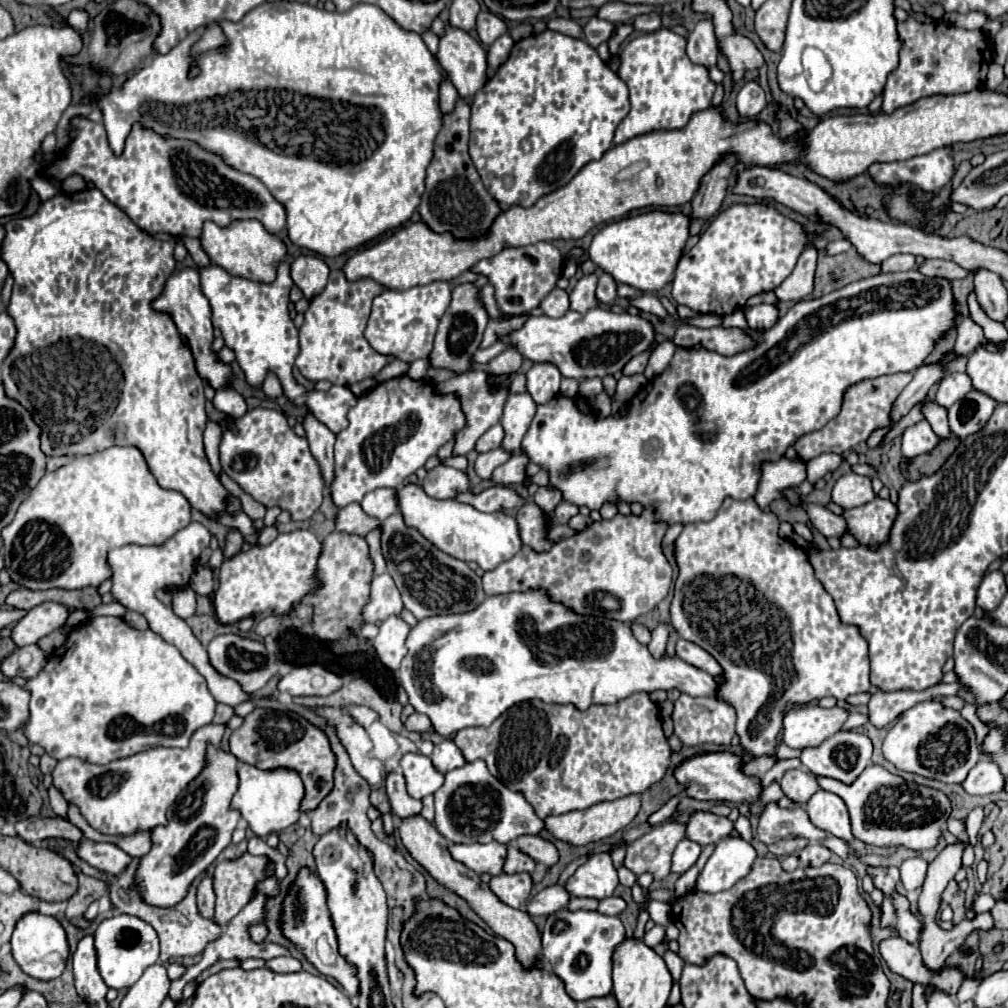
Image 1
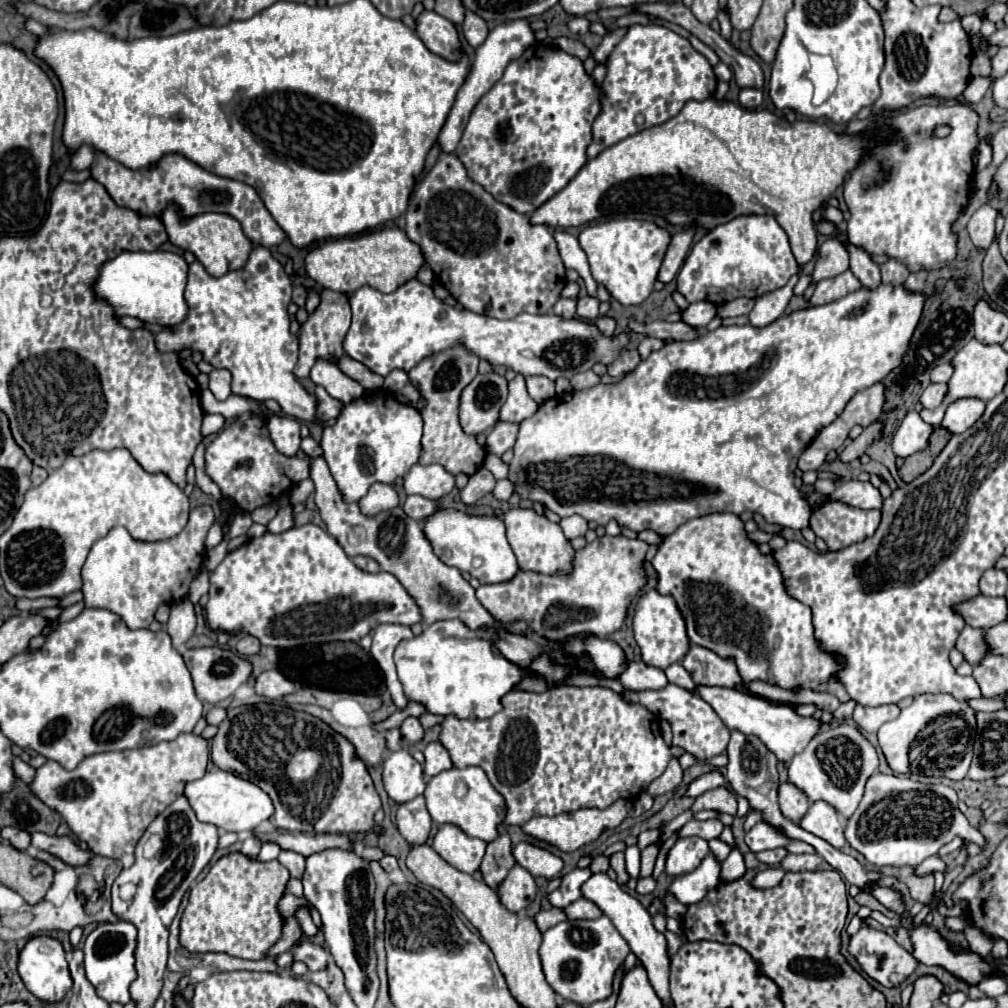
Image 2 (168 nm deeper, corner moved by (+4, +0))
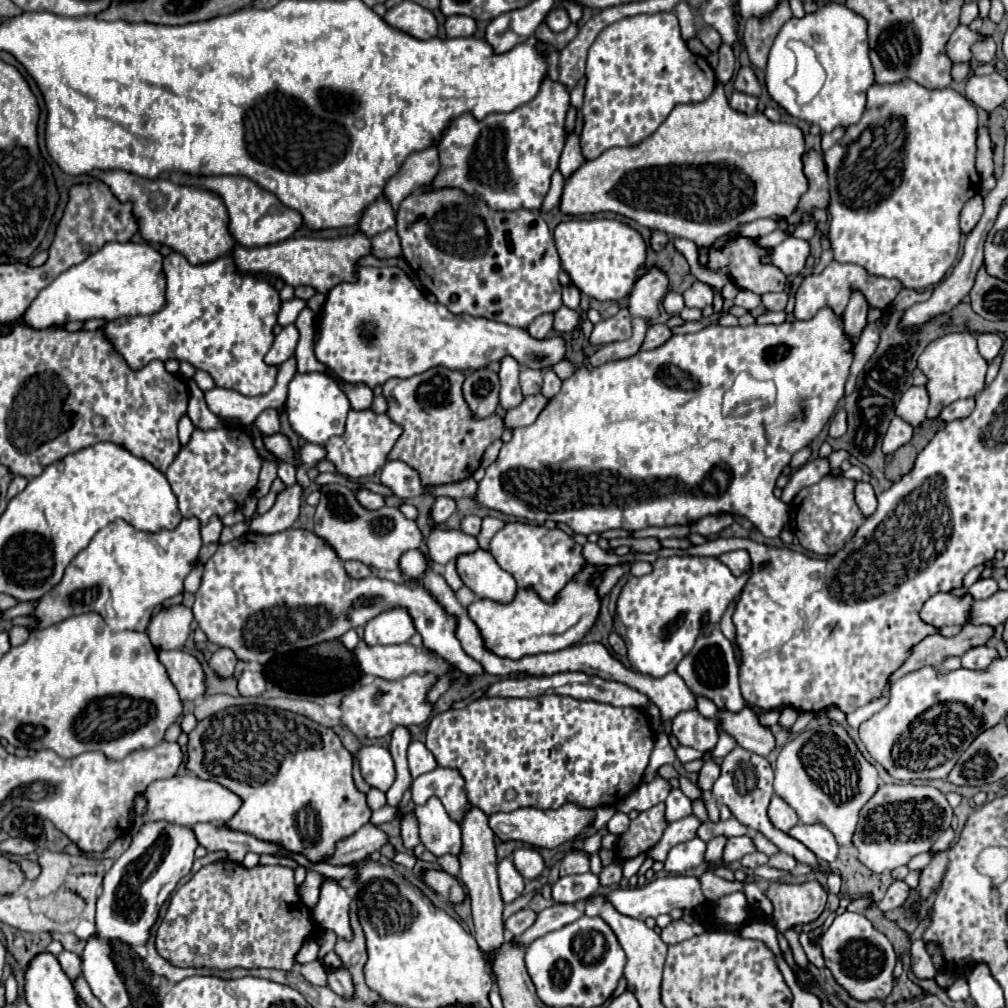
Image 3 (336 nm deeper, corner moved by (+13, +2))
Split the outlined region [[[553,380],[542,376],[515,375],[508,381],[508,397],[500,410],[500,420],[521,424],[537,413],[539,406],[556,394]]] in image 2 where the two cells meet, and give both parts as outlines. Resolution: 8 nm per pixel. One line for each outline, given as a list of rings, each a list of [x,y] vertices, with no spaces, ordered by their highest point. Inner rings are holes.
[[[518,374],[508,381],[508,397],[500,410],[501,421],[521,424],[525,419],[533,417],[539,410],[538,403],[529,396],[525,378]]]
[[[528,376],[525,378],[525,382],[529,396],[531,396],[539,406],[541,406],[544,401],[553,398],[556,394],[555,382],[549,380],[548,377]]]

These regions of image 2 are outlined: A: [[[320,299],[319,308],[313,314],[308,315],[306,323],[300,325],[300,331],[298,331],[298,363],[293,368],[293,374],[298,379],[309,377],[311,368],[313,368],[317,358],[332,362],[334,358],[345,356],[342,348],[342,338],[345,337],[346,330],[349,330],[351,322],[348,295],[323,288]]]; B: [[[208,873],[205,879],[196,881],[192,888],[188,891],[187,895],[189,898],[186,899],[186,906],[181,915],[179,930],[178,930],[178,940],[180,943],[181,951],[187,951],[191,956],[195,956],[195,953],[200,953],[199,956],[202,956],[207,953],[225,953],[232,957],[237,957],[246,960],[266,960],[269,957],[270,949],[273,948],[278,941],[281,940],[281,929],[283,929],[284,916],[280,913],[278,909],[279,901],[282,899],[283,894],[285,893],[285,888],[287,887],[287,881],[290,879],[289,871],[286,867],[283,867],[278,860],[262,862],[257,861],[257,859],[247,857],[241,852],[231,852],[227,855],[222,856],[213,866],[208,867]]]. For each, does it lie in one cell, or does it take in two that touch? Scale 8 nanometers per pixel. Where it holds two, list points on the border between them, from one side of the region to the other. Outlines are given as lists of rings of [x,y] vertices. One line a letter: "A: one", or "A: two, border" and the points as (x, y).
A: one
B: one

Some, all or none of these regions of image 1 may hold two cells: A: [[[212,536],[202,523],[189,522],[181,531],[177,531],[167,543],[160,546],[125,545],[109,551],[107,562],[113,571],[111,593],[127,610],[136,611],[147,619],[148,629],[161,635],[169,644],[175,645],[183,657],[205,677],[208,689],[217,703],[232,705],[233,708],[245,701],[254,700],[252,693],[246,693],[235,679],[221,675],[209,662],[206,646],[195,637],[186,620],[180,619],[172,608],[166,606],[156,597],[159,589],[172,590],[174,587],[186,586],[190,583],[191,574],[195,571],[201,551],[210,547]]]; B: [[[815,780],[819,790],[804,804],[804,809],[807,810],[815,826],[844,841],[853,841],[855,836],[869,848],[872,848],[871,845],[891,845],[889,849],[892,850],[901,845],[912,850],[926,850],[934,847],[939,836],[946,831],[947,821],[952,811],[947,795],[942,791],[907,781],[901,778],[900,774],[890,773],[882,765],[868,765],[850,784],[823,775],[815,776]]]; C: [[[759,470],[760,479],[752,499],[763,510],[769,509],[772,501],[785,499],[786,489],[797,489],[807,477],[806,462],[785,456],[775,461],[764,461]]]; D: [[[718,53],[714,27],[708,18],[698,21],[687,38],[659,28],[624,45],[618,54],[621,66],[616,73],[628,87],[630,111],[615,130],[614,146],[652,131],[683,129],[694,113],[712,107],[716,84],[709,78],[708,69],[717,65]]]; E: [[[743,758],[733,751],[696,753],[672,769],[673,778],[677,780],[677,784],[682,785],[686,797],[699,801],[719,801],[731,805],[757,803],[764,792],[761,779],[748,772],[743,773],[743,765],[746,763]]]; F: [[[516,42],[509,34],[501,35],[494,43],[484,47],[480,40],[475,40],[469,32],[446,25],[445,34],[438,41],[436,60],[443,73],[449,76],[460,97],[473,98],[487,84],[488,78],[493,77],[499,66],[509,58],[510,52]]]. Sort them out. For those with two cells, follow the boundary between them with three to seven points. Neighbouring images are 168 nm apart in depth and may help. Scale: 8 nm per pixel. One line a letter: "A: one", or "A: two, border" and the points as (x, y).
A: one
B: two, border (819, 788), (834, 792), (844, 802), (854, 835)
C: one
D: two, border (686, 38), (686, 55), (691, 61), (702, 64), (707, 70)
E: one
F: two, border (486, 47), (487, 62), (488, 77)

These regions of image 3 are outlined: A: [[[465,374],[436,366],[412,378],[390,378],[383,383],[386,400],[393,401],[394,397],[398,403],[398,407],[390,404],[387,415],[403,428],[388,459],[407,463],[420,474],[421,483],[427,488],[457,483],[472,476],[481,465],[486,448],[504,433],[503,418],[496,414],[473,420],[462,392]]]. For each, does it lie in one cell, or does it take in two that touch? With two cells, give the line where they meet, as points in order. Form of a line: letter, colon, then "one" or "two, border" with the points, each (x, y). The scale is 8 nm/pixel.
A: one

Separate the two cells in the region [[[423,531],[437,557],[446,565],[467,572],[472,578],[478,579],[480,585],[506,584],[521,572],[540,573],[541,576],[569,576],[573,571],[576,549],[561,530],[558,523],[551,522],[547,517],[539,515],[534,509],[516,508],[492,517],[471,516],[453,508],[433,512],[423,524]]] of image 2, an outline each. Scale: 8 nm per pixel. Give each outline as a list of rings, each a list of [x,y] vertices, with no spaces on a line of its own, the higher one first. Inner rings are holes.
[[[453,508],[433,512],[423,524],[423,531],[437,557],[446,565],[467,572],[478,579],[480,585],[506,584],[520,571],[517,558],[506,537],[506,527],[501,515],[492,517],[471,516]]]
[[[516,508],[501,513],[514,557],[521,572],[540,573],[541,576],[569,576],[573,571],[576,549],[561,530],[558,523],[539,515],[534,509]]]

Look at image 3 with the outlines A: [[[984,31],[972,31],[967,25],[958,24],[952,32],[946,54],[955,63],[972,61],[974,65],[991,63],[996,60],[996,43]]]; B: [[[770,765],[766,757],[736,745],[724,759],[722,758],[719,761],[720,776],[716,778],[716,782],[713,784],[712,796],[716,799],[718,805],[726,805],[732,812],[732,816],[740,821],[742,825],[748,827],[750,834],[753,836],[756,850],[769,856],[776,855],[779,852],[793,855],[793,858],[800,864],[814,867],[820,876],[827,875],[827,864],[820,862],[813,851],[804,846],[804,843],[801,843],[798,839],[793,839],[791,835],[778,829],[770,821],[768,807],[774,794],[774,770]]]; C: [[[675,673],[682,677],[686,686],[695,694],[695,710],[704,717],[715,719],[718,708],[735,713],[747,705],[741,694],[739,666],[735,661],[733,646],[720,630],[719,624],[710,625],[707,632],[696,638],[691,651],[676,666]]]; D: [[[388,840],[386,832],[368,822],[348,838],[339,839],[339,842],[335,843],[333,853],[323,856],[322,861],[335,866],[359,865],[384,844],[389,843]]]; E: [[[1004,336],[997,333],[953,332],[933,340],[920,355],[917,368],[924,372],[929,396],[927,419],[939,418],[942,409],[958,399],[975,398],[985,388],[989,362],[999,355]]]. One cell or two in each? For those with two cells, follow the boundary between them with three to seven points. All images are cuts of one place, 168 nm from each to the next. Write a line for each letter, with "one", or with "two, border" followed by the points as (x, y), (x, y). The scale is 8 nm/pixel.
A: two, border (988, 37), (978, 40), (971, 47), (972, 60)
B: two, border (752, 835), (760, 832), (779, 851)
C: two, border (695, 695), (707, 697), (719, 707)
D: one
E: two, border (975, 334), (976, 348), (988, 362)

